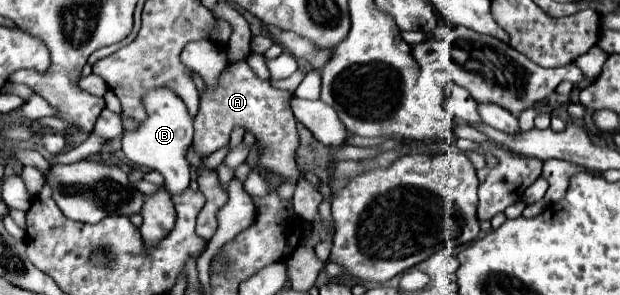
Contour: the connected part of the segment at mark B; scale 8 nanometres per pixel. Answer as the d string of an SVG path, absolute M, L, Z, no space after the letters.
M156 88L146 94L144 106L150 118L144 120L138 130L126 132L122 136L122 152L134 164L158 170L164 176L166 190L170 194L182 194L190 184L190 164L186 160L186 150L190 148L194 134L192 118L186 110L186 104L172 90Z

